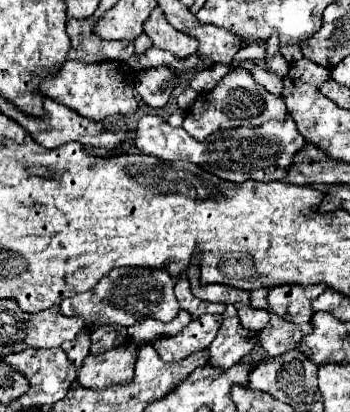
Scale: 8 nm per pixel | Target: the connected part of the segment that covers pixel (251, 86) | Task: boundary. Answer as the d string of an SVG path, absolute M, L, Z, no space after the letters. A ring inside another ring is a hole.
M239 67L233 73L227 73L215 89L203 91L197 95L195 103L189 107L187 117L183 121L183 129L197 141L203 141L207 135L231 127L259 127L271 119L283 121L287 115L285 103L281 97L269 93L263 85L259 85L251 71Z

